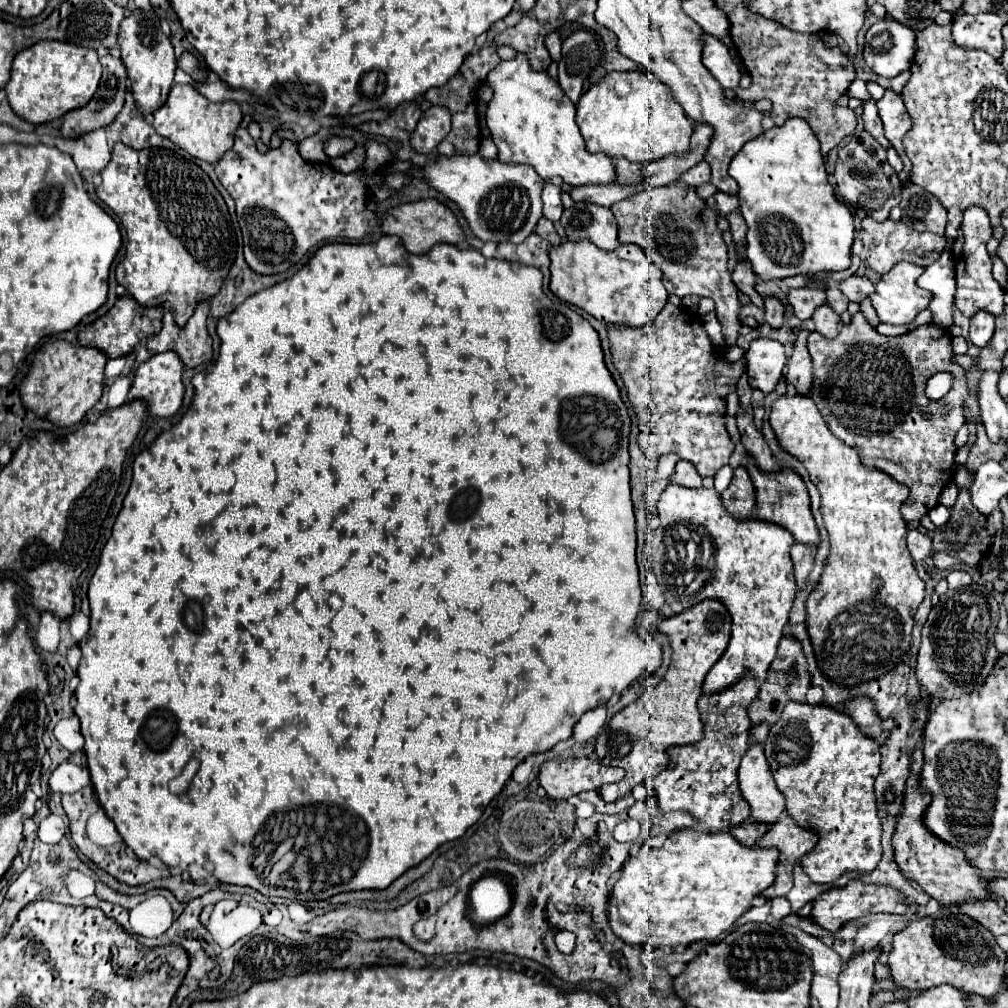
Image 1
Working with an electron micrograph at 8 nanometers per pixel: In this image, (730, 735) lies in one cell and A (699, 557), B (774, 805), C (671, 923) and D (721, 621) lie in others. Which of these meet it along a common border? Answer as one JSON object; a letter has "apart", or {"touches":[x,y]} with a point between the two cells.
{"A":{"touches":[734,684]},"B":{"touches":[738,784]},"C":{"touches":[714,832]},"D":{"touches":[703,730]}}

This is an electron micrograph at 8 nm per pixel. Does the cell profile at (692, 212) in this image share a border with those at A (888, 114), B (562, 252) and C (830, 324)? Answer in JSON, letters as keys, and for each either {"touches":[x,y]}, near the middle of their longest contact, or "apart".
{"A":"apart","B":{"touches":[652,261]},"C":"apart"}

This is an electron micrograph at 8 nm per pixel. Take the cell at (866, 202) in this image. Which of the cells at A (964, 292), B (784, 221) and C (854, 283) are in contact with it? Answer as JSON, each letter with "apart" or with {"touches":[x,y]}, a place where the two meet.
{"A":"apart","B":{"touches":[842,200]},"C":"apart"}

